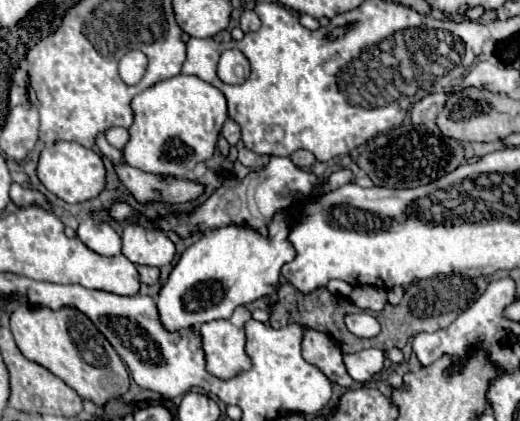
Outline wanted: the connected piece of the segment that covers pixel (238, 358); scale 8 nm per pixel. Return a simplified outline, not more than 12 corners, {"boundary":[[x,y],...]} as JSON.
{"boundary":[[250,310],[200,326],[206,370],[228,380],[250,370]]}

